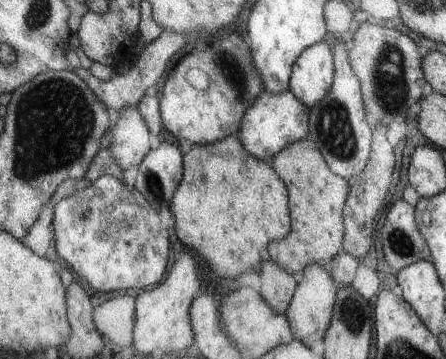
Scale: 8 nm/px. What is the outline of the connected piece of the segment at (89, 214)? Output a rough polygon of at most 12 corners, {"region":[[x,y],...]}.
{"region":[[102,174],[54,205],[55,251],[93,292],[160,281],[168,233]]}

